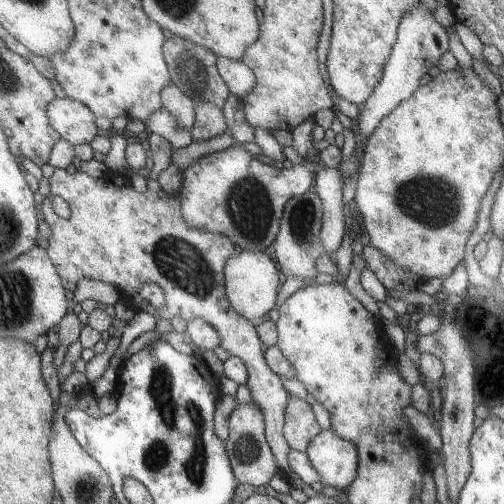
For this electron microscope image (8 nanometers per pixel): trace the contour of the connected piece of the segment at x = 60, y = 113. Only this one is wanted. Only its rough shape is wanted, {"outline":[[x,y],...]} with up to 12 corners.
{"outline":[[55,98],[51,126],[73,146],[89,144],[98,128],[83,103]]}

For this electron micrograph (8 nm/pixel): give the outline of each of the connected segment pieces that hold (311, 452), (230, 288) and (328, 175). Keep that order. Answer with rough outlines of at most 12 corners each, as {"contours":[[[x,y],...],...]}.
{"contours":[[[331,429],[306,454],[330,493],[348,488],[360,466],[357,444]],[[239,252],[226,265],[231,308],[253,322],[276,306],[270,256]],[[340,166],[315,174],[323,204],[320,240],[334,256],[344,238]]]}

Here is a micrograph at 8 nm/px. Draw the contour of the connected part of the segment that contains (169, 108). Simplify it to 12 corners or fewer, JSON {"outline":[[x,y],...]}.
{"outline":[[174,84],[162,93],[163,108],[180,129],[192,129],[196,102]]}

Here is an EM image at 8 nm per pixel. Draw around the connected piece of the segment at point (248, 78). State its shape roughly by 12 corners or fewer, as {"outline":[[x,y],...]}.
{"outline":[[218,57],[218,70],[240,101],[256,84],[242,60]]}

